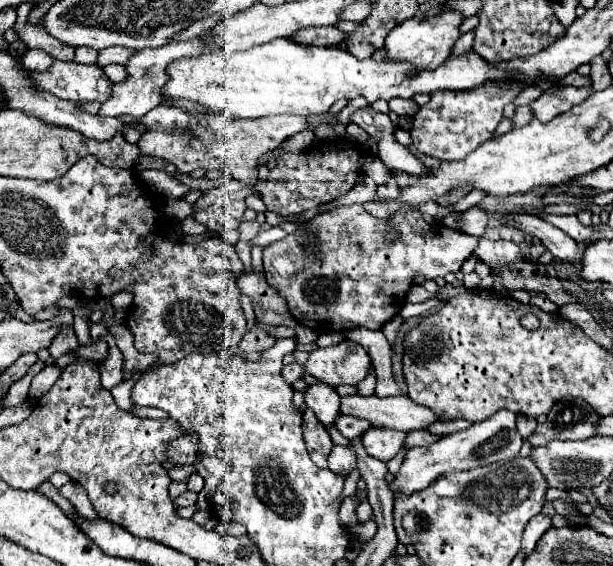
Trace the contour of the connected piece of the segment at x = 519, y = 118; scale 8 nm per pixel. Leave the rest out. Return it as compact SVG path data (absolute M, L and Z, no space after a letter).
M523 105L523 107L517 107L517 109L515 109L515 115L513 115L513 119L511 119L511 123L513 123L513 129L525 127L525 125L527 125L531 119L533 119L533 115L531 115L531 109L529 109L527 105Z

